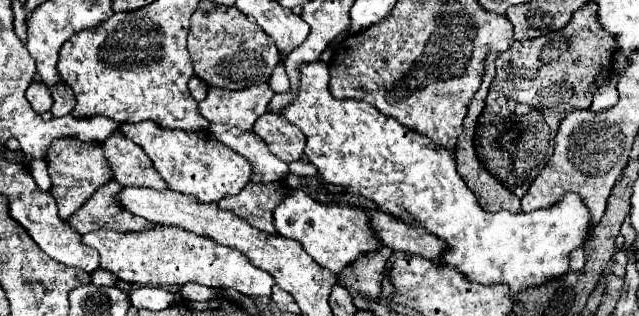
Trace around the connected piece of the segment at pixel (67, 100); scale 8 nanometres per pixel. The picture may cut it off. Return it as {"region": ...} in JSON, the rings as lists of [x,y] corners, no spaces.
{"region":[[[63,82],[63,84],[49,86],[49,90],[51,90],[51,98],[53,98],[51,114],[53,114],[55,118],[71,114],[73,106],[75,106],[75,98],[73,98],[73,92],[71,92],[71,88],[69,88],[69,86]]]}

